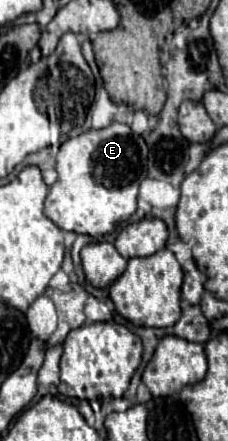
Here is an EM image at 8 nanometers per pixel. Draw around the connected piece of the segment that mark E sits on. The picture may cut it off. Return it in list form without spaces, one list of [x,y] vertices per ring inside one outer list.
[[[114,122],[104,130],[90,130],[60,146],[56,158],[58,180],[48,190],[44,214],[60,228],[92,238],[110,234],[136,212],[140,180],[146,178],[148,146],[126,124]]]

